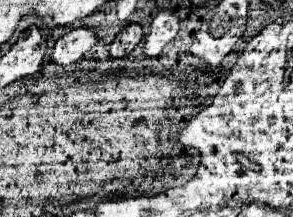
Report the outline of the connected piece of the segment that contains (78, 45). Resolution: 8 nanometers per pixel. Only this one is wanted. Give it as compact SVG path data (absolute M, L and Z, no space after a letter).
M89 27L69 29L63 37L55 41L53 61L59 65L71 65L79 61L95 43L97 43L95 29L89 29Z

